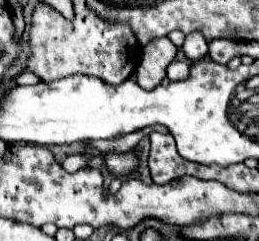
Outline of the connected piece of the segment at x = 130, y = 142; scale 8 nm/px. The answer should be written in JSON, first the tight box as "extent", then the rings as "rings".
{"extent":[85,125,168,153],"rings":[[[155,125],[154,127],[145,127],[136,132],[110,140],[88,140],[85,144],[98,149],[101,153],[106,153],[108,151],[126,152],[133,149],[140,142],[143,136],[154,130],[160,131],[160,133],[168,133],[166,127]]]}

